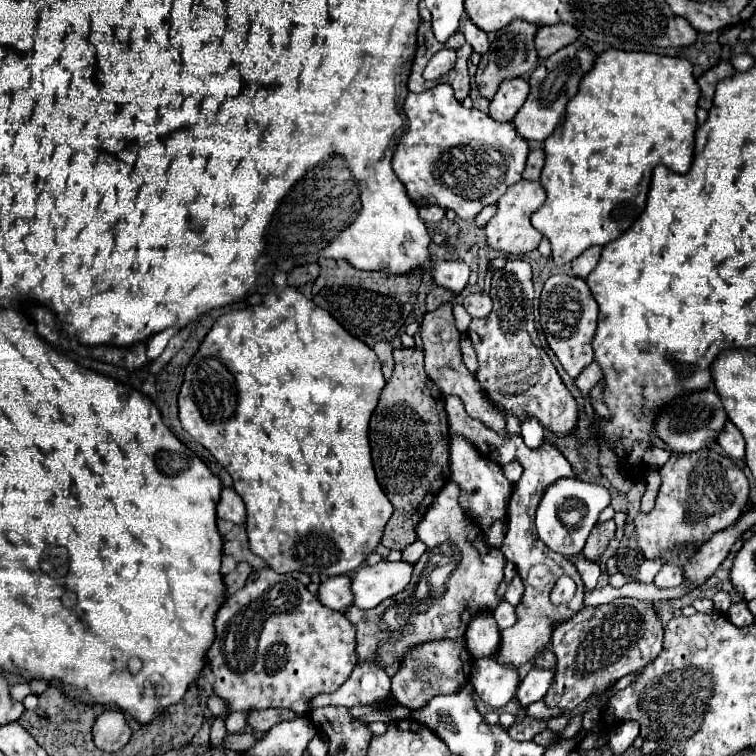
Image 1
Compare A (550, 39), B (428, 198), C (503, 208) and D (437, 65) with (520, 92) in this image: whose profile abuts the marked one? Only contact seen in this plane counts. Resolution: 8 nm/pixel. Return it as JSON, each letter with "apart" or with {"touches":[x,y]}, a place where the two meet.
{"A":"apart","B":{"touches":[497,120]},"C":"apart","D":"apart"}

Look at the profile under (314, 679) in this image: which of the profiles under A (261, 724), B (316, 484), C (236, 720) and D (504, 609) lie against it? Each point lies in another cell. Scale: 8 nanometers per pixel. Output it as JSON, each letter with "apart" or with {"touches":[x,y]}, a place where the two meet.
{"A":{"touches":[263,708]},"B":{"touches":[276,571]},"C":{"touches":[230,714]},"D":"apart"}

